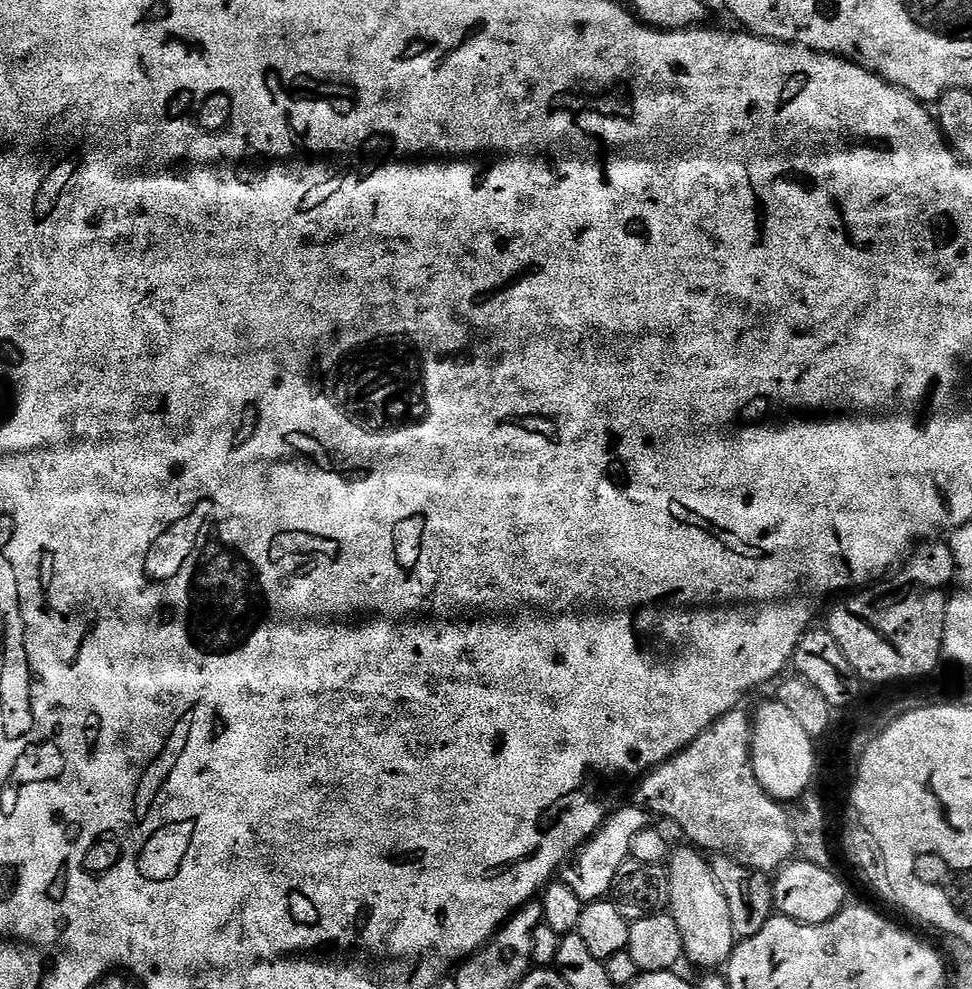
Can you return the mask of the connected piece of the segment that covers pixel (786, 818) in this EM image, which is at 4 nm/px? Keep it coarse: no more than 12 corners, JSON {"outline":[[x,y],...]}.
{"outline":[[735,708],[631,803],[761,873],[797,853]]}

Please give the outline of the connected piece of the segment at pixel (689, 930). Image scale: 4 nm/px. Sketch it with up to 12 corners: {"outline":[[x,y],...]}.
{"outline":[[677,847],[667,911],[686,960],[727,965],[738,940],[705,853]]}

